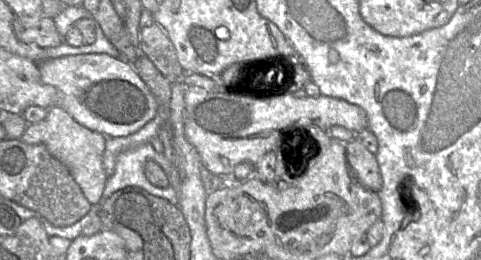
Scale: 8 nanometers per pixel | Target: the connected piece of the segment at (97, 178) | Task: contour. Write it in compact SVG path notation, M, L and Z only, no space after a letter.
M53 106L46 118L28 124L20 139L26 144L44 146L53 157L68 168L89 203L97 205L100 202L108 180L103 167L103 153L107 141L105 135L82 126L61 106Z

